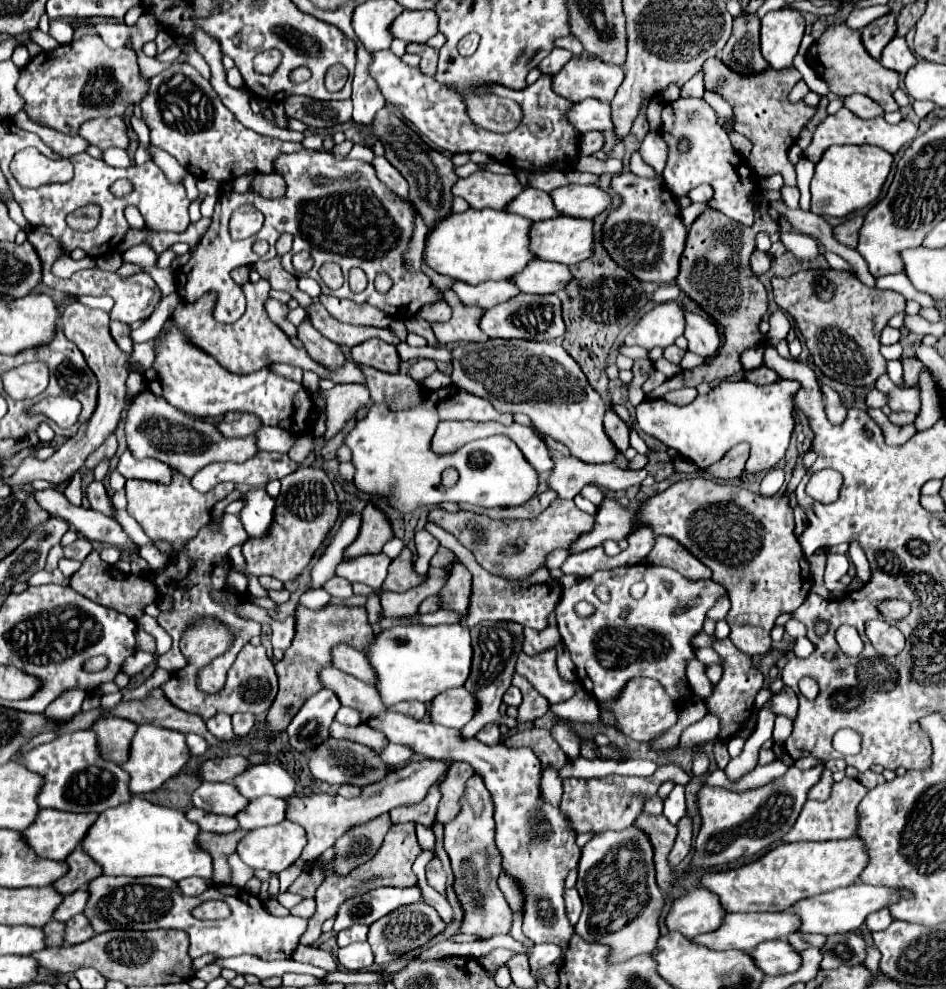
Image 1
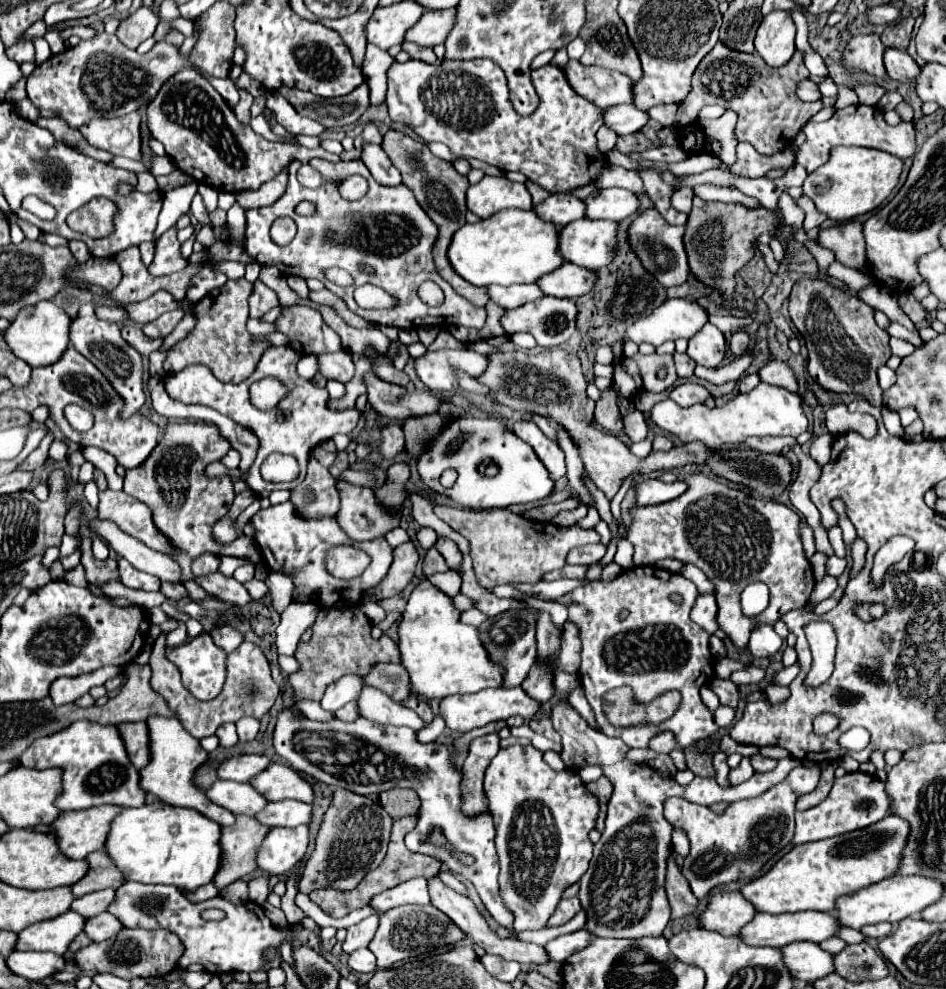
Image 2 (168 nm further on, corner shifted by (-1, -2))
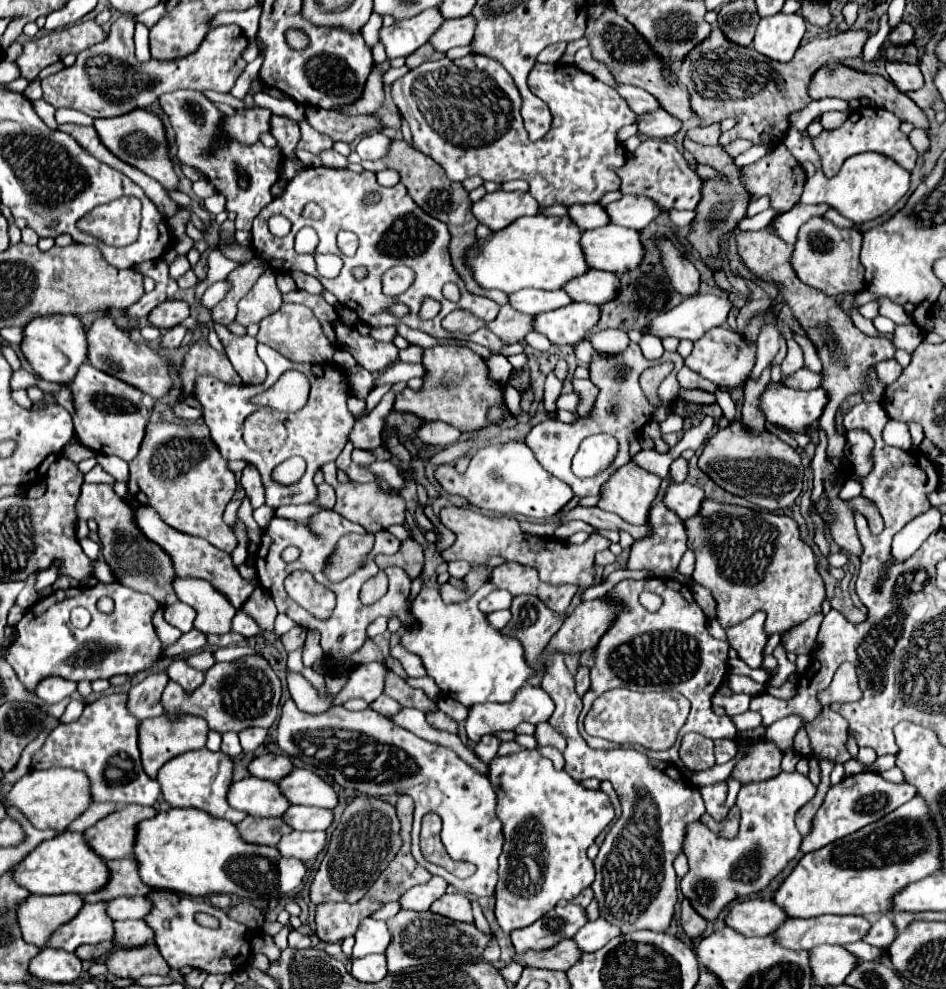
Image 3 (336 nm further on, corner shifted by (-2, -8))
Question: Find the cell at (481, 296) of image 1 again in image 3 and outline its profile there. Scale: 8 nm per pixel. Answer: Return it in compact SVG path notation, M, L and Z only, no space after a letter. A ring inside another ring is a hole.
M521 290L521 292L513 292L513 294L509 296L509 302L513 304L513 308L517 308L517 310L523 312L523 314L539 316L539 314L543 314L543 312L569 306L573 300L569 298L569 294L567 294L565 290L557 290L557 292Z

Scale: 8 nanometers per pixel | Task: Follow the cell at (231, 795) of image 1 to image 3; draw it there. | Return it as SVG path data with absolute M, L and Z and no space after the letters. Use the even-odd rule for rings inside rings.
M255 776L233 782L227 800L233 808L253 816L283 816L291 806L275 782Z

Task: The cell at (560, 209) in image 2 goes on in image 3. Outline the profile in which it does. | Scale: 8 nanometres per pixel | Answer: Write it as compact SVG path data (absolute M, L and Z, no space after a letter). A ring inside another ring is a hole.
M575 204L569 208L569 216L581 230L601 228L611 222L605 206L601 204Z

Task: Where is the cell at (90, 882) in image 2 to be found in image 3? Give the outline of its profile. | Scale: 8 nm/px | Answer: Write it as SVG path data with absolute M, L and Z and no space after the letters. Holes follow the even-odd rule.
M133 858L111 860L111 862L107 862L107 866L111 870L109 884L95 894L87 894L85 902L111 900L111 898L117 898L117 896L123 896L123 894L127 896L127 894L147 894L147 892L151 892L151 886L147 886L139 876L137 860L133 860Z

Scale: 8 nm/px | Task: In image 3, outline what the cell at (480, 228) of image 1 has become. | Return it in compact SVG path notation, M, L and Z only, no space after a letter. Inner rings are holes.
M543 214L517 218L497 234L493 232L485 240L477 240L473 252L469 252L469 266L483 288L497 288L507 294L523 288L561 290L571 278L589 270L581 248L581 228L569 216L557 218Z

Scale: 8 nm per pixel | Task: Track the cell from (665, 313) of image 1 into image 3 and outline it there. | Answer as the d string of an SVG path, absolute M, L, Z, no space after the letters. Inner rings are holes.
M699 294L685 298L685 302L681 302L677 308L657 316L649 324L649 332L659 338L675 336L679 340L699 340L707 330L725 324L731 308L733 302L727 296Z

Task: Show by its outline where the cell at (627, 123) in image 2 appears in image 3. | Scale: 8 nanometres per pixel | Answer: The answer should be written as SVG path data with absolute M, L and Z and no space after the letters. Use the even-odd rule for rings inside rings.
M665 110L641 114L637 118L637 124L639 124L639 134L649 136L649 138L673 138L683 126L679 118L671 116Z

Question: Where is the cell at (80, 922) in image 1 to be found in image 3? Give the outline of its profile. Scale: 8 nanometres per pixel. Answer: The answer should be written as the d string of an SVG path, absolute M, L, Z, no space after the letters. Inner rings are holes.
M145 920L115 922L115 942L121 946L143 946L155 938L155 932Z

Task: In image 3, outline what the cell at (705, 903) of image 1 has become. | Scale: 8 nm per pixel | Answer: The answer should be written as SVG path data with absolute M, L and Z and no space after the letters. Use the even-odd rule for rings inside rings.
M743 900L735 902L729 916L727 916L727 926L737 928L737 932L745 936L769 936L773 934L785 920L787 912L777 906L773 900Z

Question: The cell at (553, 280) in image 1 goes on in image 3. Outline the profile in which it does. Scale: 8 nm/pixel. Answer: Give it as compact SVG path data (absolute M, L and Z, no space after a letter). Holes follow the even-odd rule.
M589 270L585 276L571 280L563 290L573 296L575 302L591 302L591 304L605 304L617 296L619 290L619 276L605 270Z

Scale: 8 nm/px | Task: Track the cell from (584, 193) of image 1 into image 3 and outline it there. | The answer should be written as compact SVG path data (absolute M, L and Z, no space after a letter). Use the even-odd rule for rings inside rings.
M623 196L621 200L609 204L607 212L613 224L643 230L663 212L663 208L647 196Z

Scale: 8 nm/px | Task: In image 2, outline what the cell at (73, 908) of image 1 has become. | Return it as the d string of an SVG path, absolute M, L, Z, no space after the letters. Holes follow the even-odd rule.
M106 888L106 890L98 890L98 892L90 892L86 896L80 896L72 902L70 910L82 914L84 918L92 918L100 912L104 912L108 908L108 904L112 902L114 898L114 890L112 888Z

